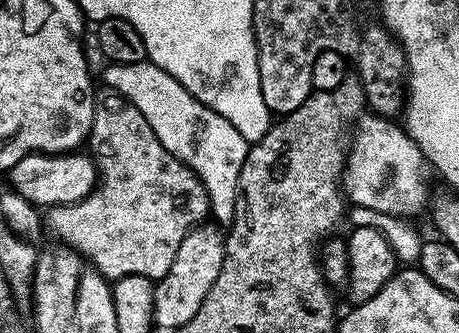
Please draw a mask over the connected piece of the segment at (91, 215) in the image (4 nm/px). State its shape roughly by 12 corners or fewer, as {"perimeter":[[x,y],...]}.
{"perimeter":[[106,92],[98,183],[43,225],[115,282],[175,259],[201,180]]}

